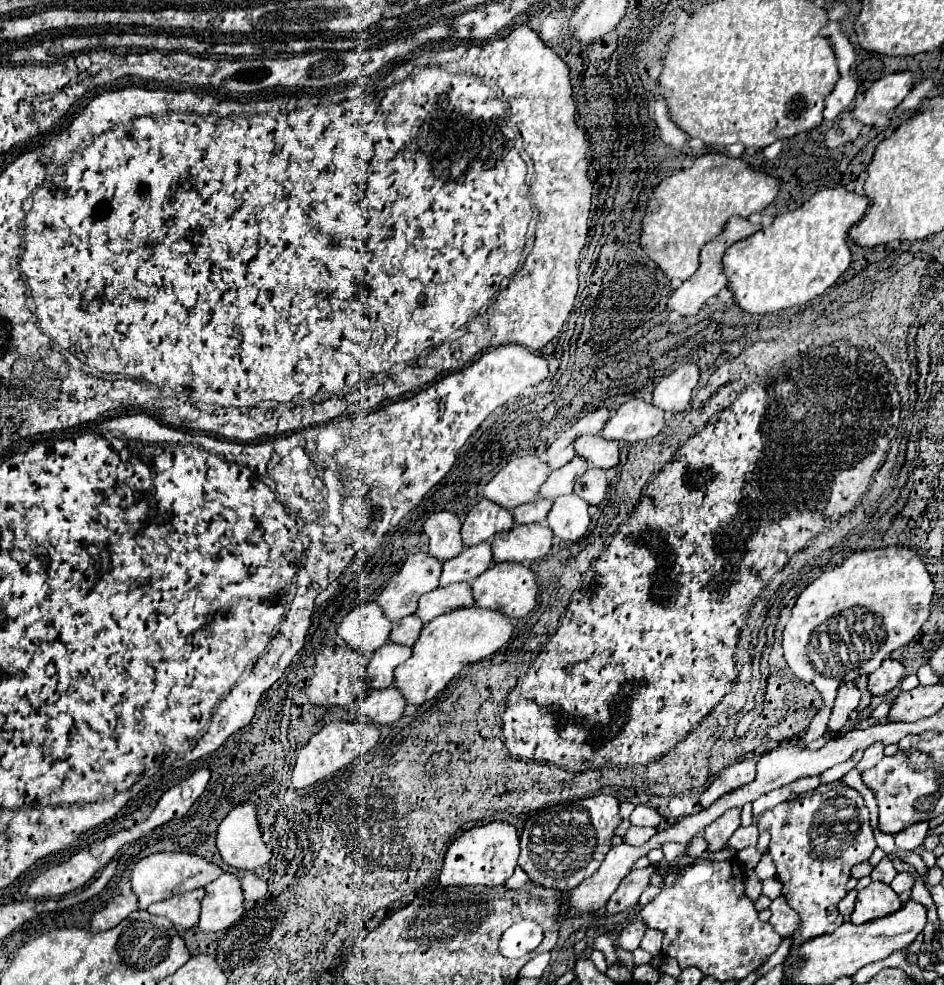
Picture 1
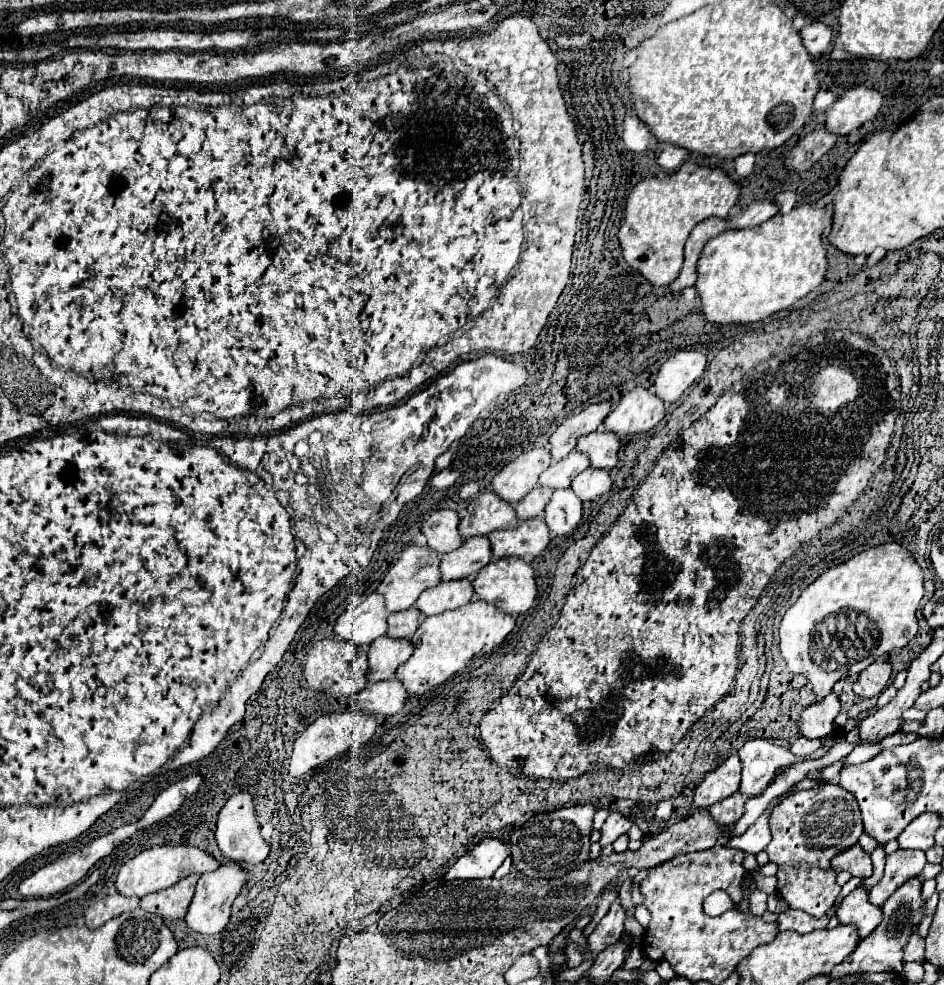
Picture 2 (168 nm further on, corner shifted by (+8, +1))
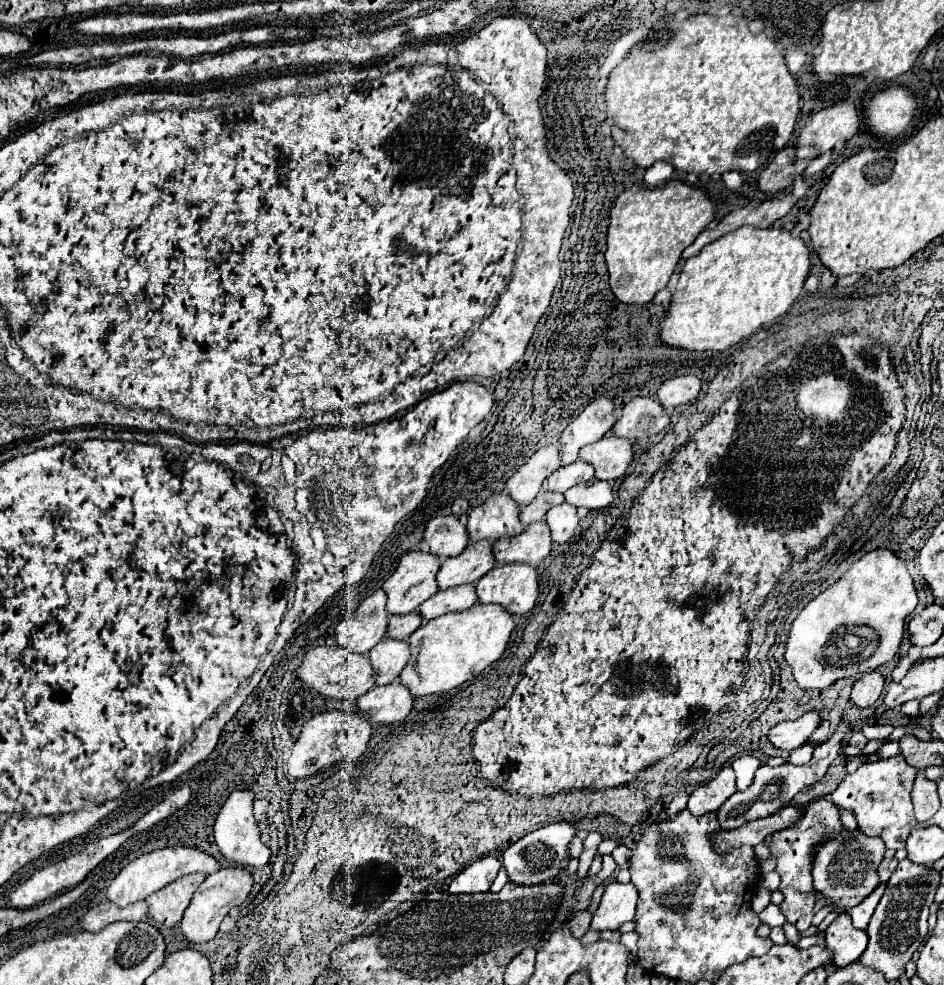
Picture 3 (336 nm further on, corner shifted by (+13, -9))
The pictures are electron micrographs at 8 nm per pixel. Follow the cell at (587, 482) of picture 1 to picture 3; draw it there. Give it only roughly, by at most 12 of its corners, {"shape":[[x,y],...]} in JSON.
{"shape":[[610,482],[576,484],[564,494],[576,508],[612,504]]}

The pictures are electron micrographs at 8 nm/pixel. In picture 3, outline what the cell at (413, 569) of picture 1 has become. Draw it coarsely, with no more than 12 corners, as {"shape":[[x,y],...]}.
{"shape":[[408,552],[384,582],[388,614],[410,614],[438,592],[440,564]]}

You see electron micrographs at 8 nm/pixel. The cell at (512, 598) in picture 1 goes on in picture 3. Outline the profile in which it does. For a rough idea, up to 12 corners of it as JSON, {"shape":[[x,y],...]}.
{"shape":[[504,564],[476,582],[480,604],[528,614],[538,590],[530,564]]}

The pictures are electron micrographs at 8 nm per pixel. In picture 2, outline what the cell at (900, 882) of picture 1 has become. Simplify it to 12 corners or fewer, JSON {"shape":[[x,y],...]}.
{"shape":[[897,850],[887,856],[885,876],[869,888],[881,906],[911,876],[921,874],[925,852]]}

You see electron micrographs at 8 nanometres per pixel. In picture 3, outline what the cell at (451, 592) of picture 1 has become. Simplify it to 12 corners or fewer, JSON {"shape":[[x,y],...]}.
{"shape":[[474,584],[436,592],[418,608],[422,620],[476,604]]}

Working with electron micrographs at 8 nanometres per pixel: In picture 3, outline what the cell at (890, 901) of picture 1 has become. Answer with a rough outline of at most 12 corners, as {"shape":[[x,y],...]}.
{"shape":[[842,912],[826,928],[826,946],[834,966],[856,962],[866,950],[868,934],[852,926]]}

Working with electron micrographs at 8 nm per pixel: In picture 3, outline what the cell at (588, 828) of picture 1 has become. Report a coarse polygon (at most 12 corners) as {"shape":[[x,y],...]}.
{"shape":[[556,822],[502,854],[522,886],[562,876],[576,826]]}

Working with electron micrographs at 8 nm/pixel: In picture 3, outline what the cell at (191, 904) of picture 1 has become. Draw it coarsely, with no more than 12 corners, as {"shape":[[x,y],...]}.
{"shape":[[202,874],[182,876],[148,896],[150,920],[176,926]]}

